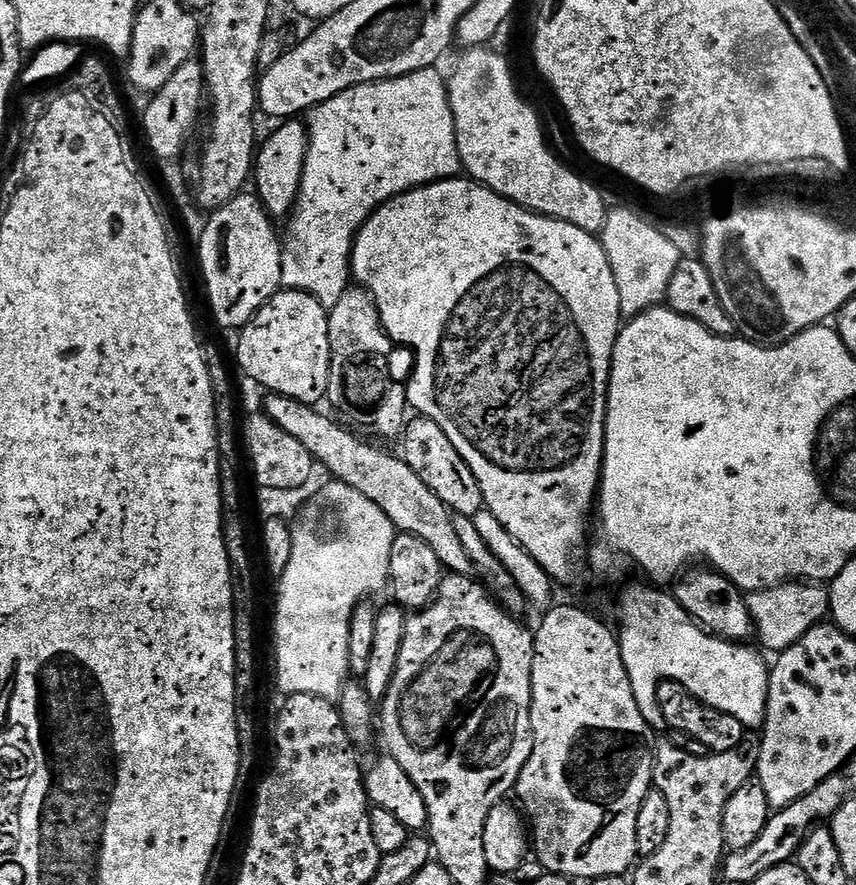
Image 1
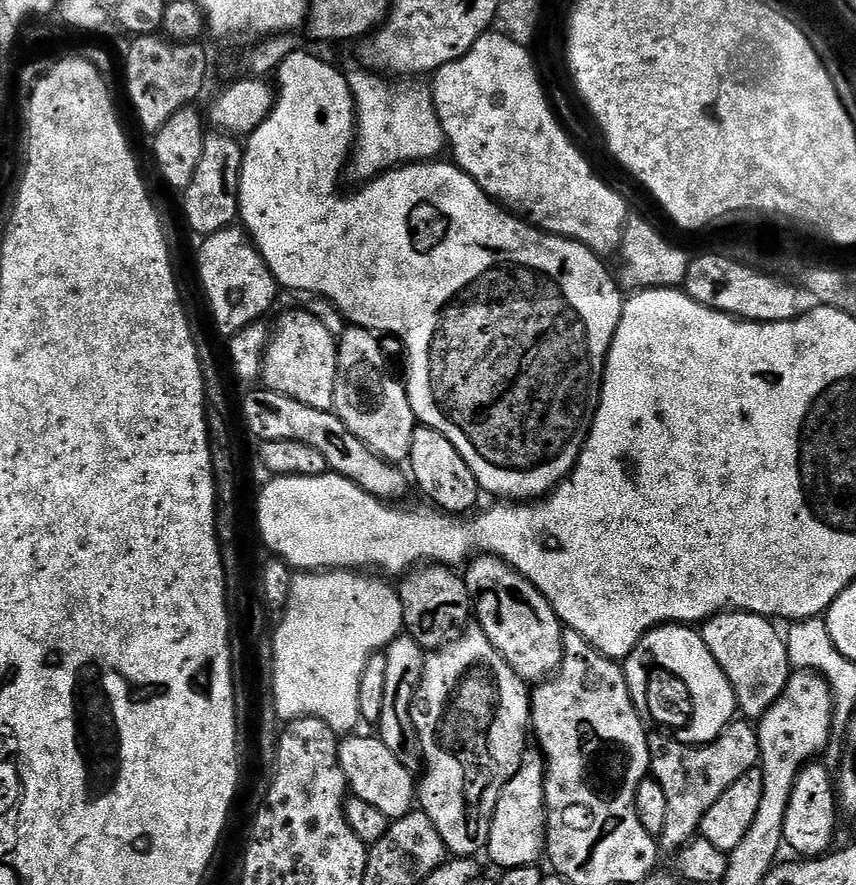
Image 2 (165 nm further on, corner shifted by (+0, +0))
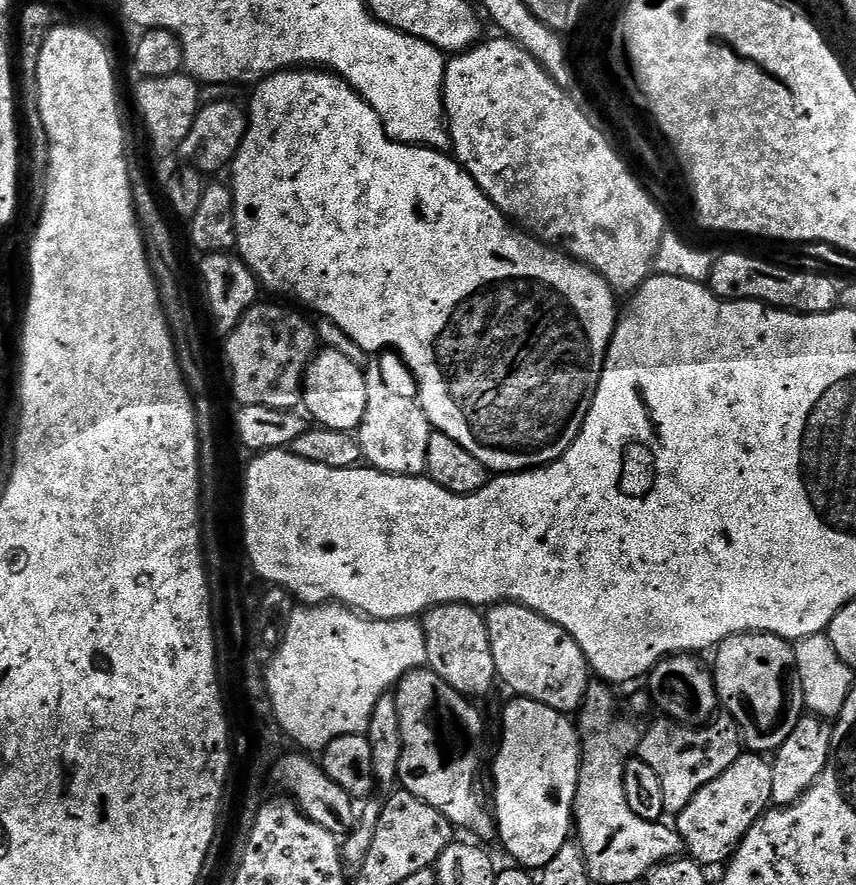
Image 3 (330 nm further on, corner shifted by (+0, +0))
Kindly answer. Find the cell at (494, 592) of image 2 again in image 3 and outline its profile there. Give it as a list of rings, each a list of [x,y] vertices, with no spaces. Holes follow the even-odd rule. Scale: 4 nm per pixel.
[[[507,602],[491,605],[484,621],[490,636],[490,654],[494,654],[496,675],[501,685],[504,683],[517,697],[542,702],[542,706],[550,706],[565,714],[575,713],[579,709],[584,703],[586,689],[590,683],[590,669],[578,642],[574,642],[569,632],[526,606]]]

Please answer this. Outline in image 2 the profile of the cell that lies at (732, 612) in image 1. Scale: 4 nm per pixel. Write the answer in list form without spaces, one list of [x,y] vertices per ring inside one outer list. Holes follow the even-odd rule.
[[[729,610],[703,621],[698,628],[710,654],[714,654],[714,662],[722,666],[726,678],[730,680],[739,715],[752,722],[759,721],[766,710],[774,706],[782,690],[786,690],[790,675],[785,637],[775,626],[769,617]]]

